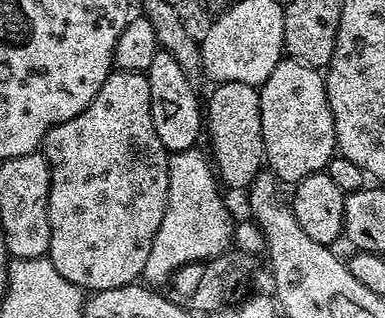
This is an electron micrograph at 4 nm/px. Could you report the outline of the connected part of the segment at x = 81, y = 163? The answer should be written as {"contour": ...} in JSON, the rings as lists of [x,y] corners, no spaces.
{"contour":[[[119,69],[111,70],[110,76],[104,81],[104,85],[100,89],[100,93],[96,93],[96,97],[85,107],[80,113],[76,113],[76,117],[72,117],[72,121],[64,121],[60,125],[56,125],[47,133],[46,138],[42,141],[41,150],[44,152],[46,160],[50,163],[50,192],[48,193],[48,229],[50,230],[50,250],[48,257],[52,261],[52,265],[56,265],[56,273],[60,273],[60,277],[64,277],[68,281],[72,281],[72,285],[82,288],[83,292],[93,293],[103,291],[104,289],[116,289],[123,287],[129,283],[139,282],[143,278],[146,266],[148,265],[148,253],[152,253],[152,241],[156,237],[156,229],[160,229],[160,221],[164,221],[164,209],[168,205],[168,165],[170,164],[170,155],[166,146],[160,141],[160,137],[156,137],[156,129],[152,125],[152,113],[150,112],[150,90],[148,89],[148,81],[145,74],[141,71],[123,71]]]}

